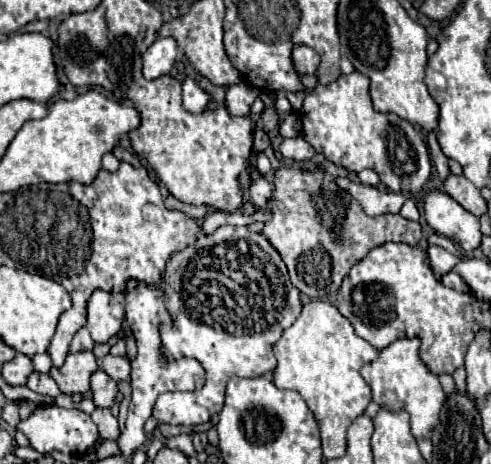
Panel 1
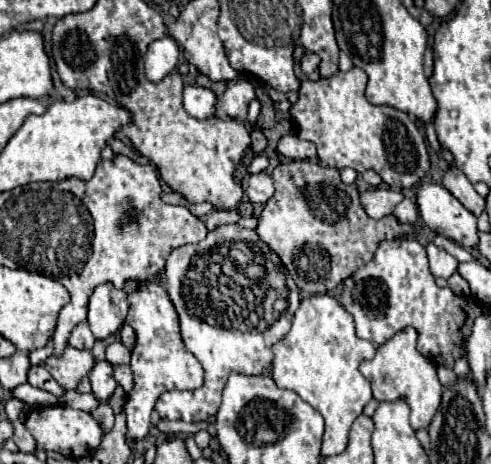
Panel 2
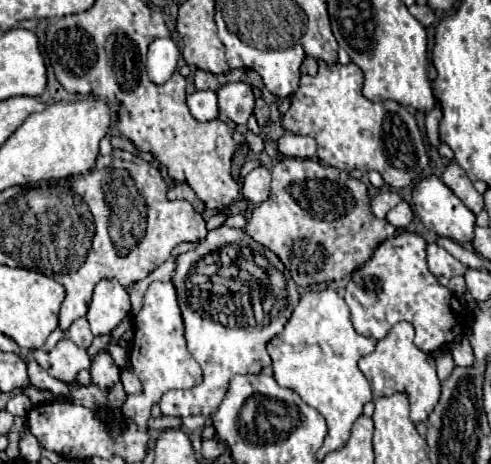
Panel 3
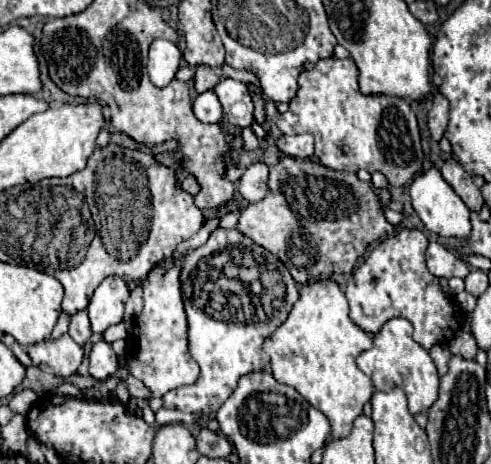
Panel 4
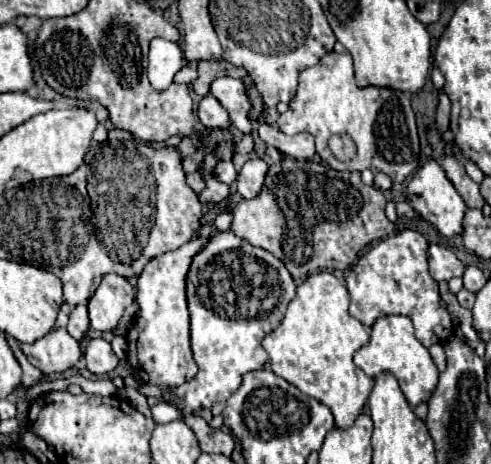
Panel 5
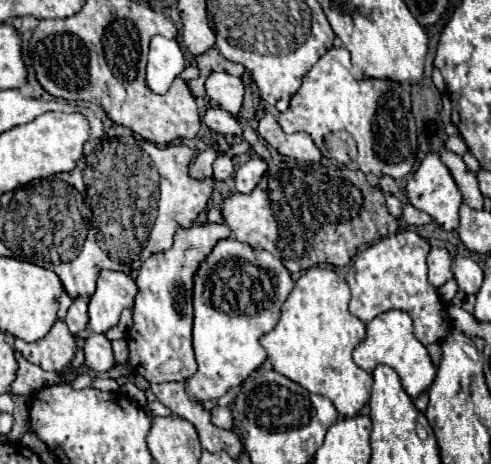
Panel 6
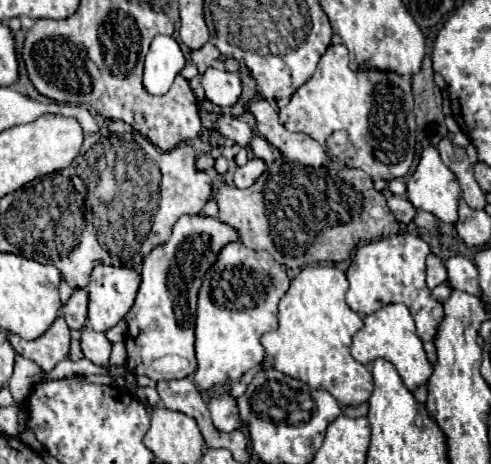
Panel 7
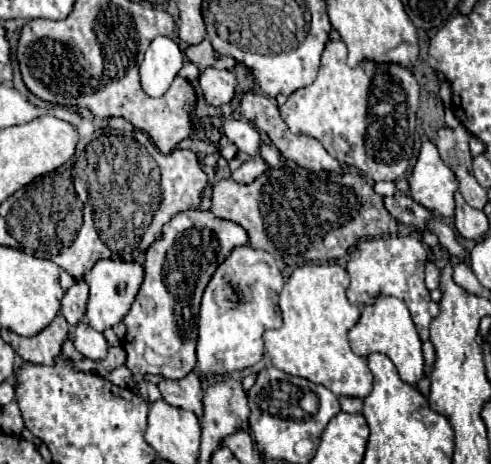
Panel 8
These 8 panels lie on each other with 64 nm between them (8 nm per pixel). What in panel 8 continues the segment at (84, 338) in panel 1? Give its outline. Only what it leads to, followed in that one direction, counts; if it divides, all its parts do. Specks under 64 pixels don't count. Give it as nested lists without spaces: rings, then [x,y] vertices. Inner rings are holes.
[[[76,280],[66,292],[62,300],[62,316],[68,320],[70,326],[76,326],[86,312],[86,302],[88,302],[88,284],[86,280]]]

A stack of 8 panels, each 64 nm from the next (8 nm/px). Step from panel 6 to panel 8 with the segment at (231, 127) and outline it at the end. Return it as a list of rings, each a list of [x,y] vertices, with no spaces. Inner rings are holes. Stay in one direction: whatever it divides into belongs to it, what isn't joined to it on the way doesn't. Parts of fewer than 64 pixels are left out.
[[[226,120],[224,122],[224,134],[228,136],[230,142],[236,144],[236,148],[248,156],[258,156],[260,154],[260,146],[262,146],[262,138],[258,134],[258,130],[246,122],[246,120]]]

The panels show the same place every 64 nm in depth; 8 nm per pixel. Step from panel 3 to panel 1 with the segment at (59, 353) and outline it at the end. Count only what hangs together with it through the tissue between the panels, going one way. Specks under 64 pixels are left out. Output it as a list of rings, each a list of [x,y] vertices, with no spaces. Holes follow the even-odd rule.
[[[68,352],[60,368],[52,366],[50,376],[56,380],[64,394],[84,394],[90,390],[90,376],[98,370],[98,360],[94,352]]]

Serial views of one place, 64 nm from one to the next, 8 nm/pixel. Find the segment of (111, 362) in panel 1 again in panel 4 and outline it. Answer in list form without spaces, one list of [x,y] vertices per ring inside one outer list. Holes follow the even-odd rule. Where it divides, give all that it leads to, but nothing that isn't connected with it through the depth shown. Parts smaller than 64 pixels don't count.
[[[128,376],[126,382],[128,382],[128,390],[130,390],[132,396],[136,396],[136,398],[150,398],[148,388],[140,380],[136,380],[134,376]]]

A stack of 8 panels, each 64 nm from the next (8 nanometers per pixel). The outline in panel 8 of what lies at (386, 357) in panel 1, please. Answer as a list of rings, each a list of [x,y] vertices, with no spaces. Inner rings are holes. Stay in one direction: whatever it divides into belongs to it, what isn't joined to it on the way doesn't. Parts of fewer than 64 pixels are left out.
[[[376,296],[374,304],[364,304],[360,308],[358,322],[348,332],[348,342],[352,350],[360,356],[368,356],[370,352],[386,354],[400,378],[408,384],[416,384],[424,376],[424,358],[422,358],[422,340],[414,328],[414,322],[410,318],[410,312],[406,304],[392,296]]]

